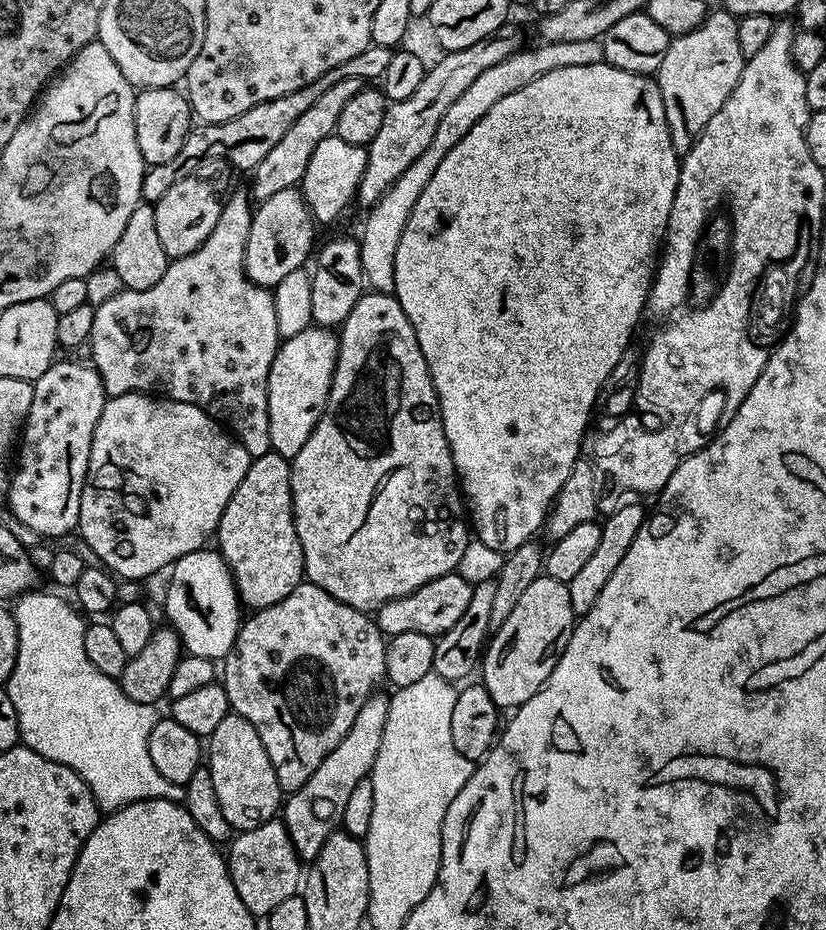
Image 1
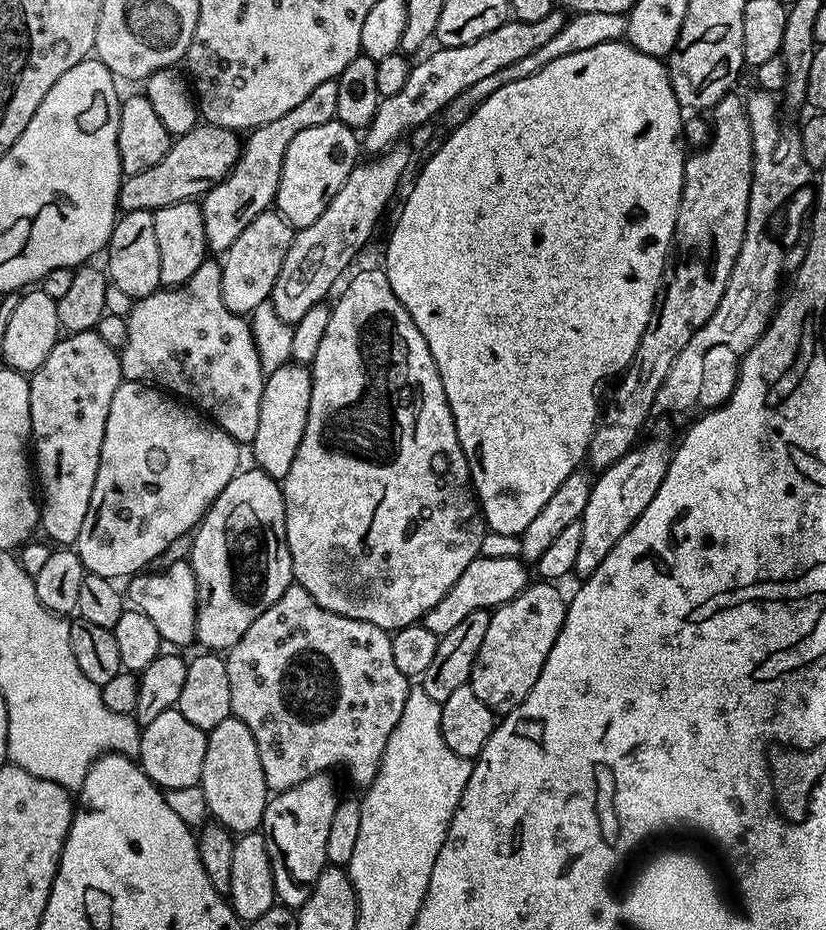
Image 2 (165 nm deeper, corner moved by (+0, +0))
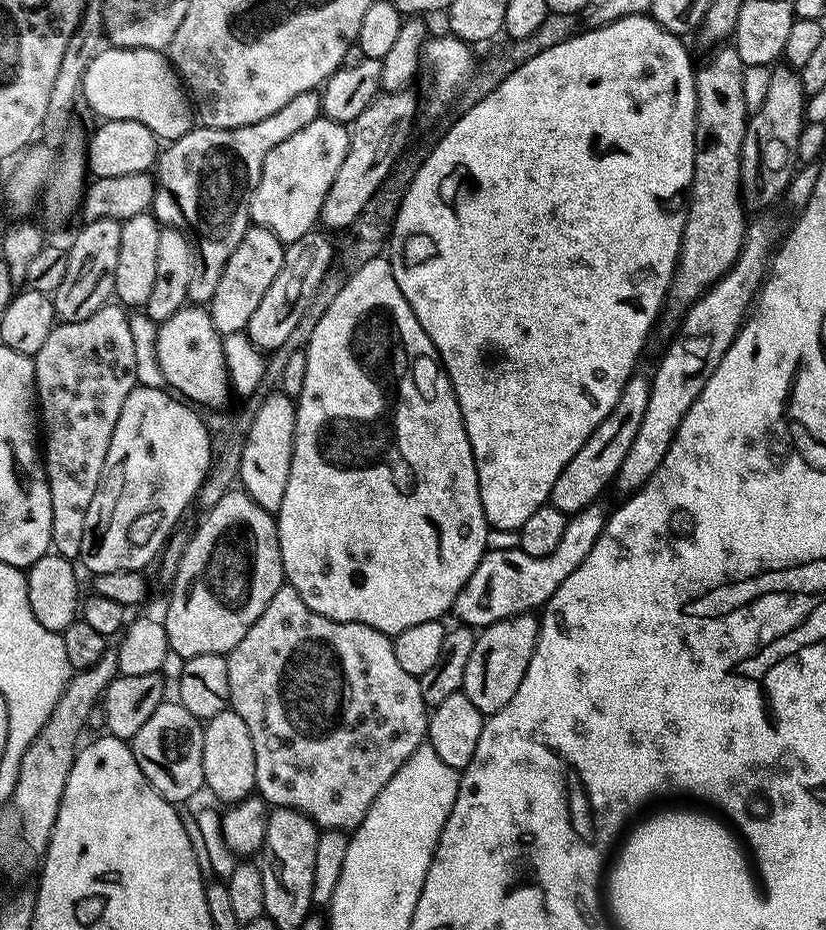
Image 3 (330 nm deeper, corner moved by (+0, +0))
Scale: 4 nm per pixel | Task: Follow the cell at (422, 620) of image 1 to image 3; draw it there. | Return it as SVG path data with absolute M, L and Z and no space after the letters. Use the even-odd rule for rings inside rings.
M594 502L575 513L568 521L566 534L562 534L562 542L558 542L558 546L542 558L534 558L519 547L485 552L474 574L470 574L466 586L462 586L458 594L454 605L454 616L460 619L457 621L461 625L483 630L499 620L543 609L558 586L562 586L562 582L566 582L566 578L570 578L570 574L586 562L586 554L594 550L594 542L598 542L609 515L610 508L604 502Z

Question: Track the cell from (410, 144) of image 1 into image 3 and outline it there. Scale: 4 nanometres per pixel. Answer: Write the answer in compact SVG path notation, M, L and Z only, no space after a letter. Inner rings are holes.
M313 230L285 247L282 270L278 270L278 278L270 282L270 290L266 290L262 302L258 302L254 314L250 314L246 329L250 342L254 342L254 346L261 352L272 353L289 337L294 326L301 321L306 306L310 305L318 284L327 274L327 268L331 266L334 255L334 243L332 244L330 237L323 234L328 235L323 231Z

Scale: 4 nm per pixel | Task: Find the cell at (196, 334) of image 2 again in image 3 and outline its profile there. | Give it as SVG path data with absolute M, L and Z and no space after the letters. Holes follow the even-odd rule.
M185 306L155 329L160 369L167 387L193 405L220 404L230 396L228 367L224 361L222 334L214 326L212 313L204 306Z

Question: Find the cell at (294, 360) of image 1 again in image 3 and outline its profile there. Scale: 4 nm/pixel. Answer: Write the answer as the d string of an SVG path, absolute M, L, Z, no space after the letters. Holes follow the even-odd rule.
M279 390L272 391L254 418L250 434L245 438L239 483L243 491L254 498L258 506L262 506L262 510L273 514L279 512L282 506L282 494L286 494L286 478L290 478L295 425L296 406L293 397L285 396Z

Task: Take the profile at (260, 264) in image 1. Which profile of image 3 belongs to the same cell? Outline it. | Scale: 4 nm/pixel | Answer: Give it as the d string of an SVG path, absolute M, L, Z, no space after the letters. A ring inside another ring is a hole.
M249 226L246 230L242 242L238 242L234 254L230 254L230 262L226 262L222 270L222 282L218 282L218 290L214 290L210 305L212 321L221 334L247 329L250 314L254 314L266 290L270 290L270 282L278 278L278 270L282 270L285 247L284 241L270 230L255 226Z

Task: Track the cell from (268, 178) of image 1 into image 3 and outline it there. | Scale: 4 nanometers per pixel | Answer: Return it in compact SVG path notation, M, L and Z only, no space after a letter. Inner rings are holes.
M320 92L298 94L298 98L290 98L282 110L270 114L270 118L262 118L262 122L254 122L250 126L237 128L206 128L193 126L182 138L171 141L164 153L159 153L154 164L156 193L152 199L151 211L161 225L181 232L190 242L192 269L190 270L189 301L196 306L211 305L214 290L218 290L218 282L222 282L222 270L226 262L230 262L230 254L242 242L246 230L250 226L250 202L254 190L258 186L258 178L262 174L262 162L278 142L290 138L290 134L298 134L298 130L310 126L310 122L321 119Z

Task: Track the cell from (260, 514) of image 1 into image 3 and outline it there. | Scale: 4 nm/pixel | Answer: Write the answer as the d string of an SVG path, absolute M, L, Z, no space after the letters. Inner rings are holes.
M231 490L213 509L205 511L202 518L204 521L196 528L196 533L191 537L187 537L184 545L184 553L180 559L180 563L176 565L176 575L171 581L172 597L168 600L168 609L162 615L162 623L166 630L166 638L168 639L168 647L173 653L176 652L180 658L190 656L201 656L202 654L227 654L234 650L234 646L238 646L238 642L242 642L242 638L246 638L246 634L250 630L250 626L254 626L254 622L258 622L258 618L262 614L262 610L266 610L266 606L270 606L270 598L274 598L274 594L278 594L278 590L285 584L284 567L282 566L282 554L280 553L280 539L278 538L278 530L276 529L276 517L271 512L262 510L262 506L258 506L258 502L254 502L254 498L250 498L248 493L243 490Z

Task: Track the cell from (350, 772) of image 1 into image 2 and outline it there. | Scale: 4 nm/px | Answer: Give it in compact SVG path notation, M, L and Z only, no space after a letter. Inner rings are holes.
M327 772L314 774L290 790L275 793L264 811L262 828L270 837L268 852L272 856L276 899L293 910L299 910L306 898L310 898L312 885L328 864L326 841L330 834L330 822L342 799L341 793L336 793L332 778Z

